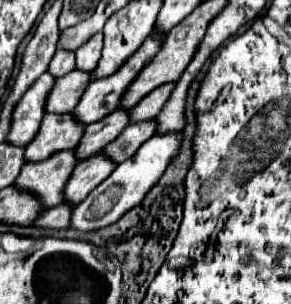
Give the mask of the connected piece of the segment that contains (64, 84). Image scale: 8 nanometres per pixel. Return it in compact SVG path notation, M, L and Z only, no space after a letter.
M71 71L69 75L55 79L47 101L45 101L45 111L47 113L69 113L77 105L77 99L81 97L81 91L89 85L89 73L81 71Z

